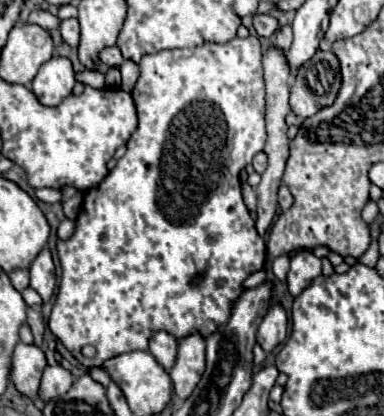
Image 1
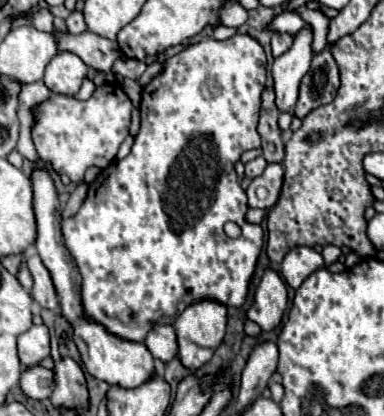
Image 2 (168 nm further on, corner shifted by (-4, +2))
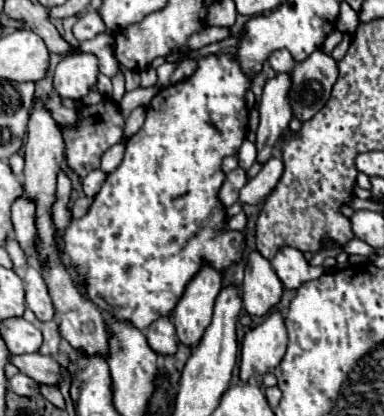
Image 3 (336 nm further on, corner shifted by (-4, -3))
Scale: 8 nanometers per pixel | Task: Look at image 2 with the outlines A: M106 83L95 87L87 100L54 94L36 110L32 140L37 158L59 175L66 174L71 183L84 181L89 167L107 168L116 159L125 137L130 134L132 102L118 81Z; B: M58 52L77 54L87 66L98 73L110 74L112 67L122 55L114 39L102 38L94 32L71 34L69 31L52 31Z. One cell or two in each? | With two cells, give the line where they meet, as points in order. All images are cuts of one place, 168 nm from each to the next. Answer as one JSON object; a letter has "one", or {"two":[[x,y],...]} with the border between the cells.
{"A":"one","B":"one"}

